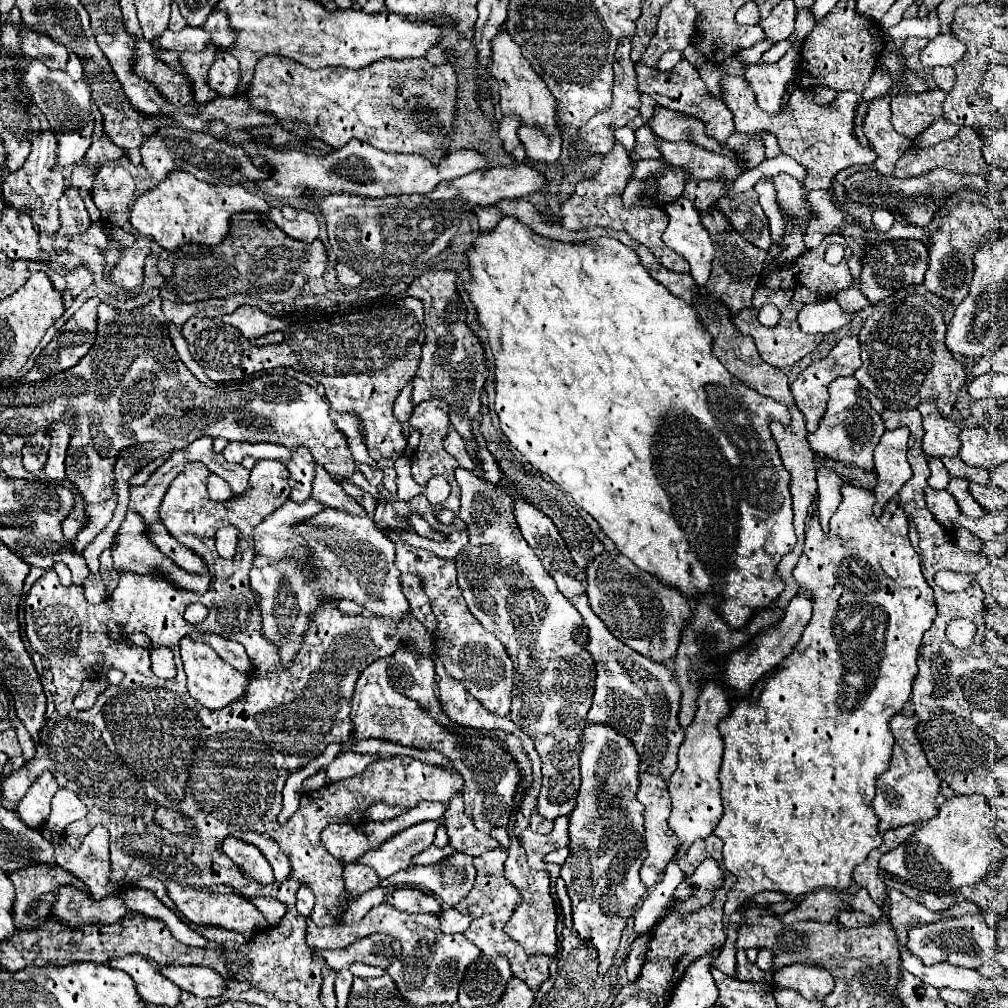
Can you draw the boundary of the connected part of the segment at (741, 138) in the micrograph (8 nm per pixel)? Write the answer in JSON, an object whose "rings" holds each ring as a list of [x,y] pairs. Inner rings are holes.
{"rings":[[[732,133],[726,141],[728,147],[732,147],[746,163],[744,169],[752,169],[758,163],[762,163],[766,159],[764,155],[764,145],[760,141],[760,137],[752,137],[752,135],[742,135],[742,133]]]}

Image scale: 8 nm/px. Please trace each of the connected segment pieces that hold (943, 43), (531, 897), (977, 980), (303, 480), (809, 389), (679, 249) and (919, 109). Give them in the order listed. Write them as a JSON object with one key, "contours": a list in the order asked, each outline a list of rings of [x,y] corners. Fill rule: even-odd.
{"contours":[[[[940,35],[922,49],[920,61],[924,67],[950,67],[964,55],[964,45],[954,35]]],[[[508,849],[508,861],[504,867],[506,879],[512,881],[522,893],[522,903],[518,905],[516,913],[512,915],[510,923],[506,925],[506,931],[514,931],[514,939],[524,947],[528,955],[548,955],[552,957],[556,953],[556,905],[550,895],[550,873],[548,871],[534,871],[526,865],[526,851],[524,849]]],[[[906,947],[900,949],[900,959],[906,971],[910,971],[912,975],[920,977],[922,983],[932,985],[936,989],[948,987],[948,989],[958,989],[958,991],[982,991],[982,975],[976,969],[950,965],[946,961],[924,965],[918,957],[910,955]]],[[[306,449],[292,451],[292,461],[286,465],[290,471],[290,499],[294,503],[304,503],[312,495],[312,481],[316,473],[316,461]]],[[[848,335],[848,337],[842,337],[832,349],[828,355],[812,361],[812,367],[806,367],[802,369],[798,375],[796,375],[796,381],[790,385],[792,389],[792,395],[794,395],[794,401],[796,401],[796,407],[804,413],[806,417],[806,427],[808,427],[808,433],[816,431],[816,425],[820,421],[820,417],[824,415],[824,409],[826,409],[826,403],[828,403],[828,383],[834,381],[836,377],[840,375],[854,375],[854,371],[860,367],[860,349],[858,349],[858,337],[854,335]]],[[[680,197],[676,203],[666,207],[666,213],[670,223],[662,233],[662,241],[690,263],[690,275],[698,285],[704,285],[710,275],[714,247],[696,207],[686,197]]],[[[932,89],[928,93],[901,94],[890,103],[891,123],[896,133],[914,139],[920,131],[924,131],[934,119],[942,117],[942,101],[946,93],[942,89]],[[932,101],[932,111],[930,111]],[[936,101],[936,111],[934,111]]]]}

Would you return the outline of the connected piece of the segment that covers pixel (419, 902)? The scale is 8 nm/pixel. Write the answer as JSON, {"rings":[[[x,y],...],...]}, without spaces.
{"rings":[[[398,887],[390,891],[386,895],[386,903],[404,913],[424,913],[424,911],[438,913],[440,911],[440,905],[432,895],[420,889],[412,889],[412,887]]]}

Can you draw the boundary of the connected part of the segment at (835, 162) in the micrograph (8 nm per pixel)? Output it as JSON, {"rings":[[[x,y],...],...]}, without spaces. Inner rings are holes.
{"rings":[[[876,67],[868,89],[862,95],[854,93],[838,93],[834,103],[830,107],[820,107],[812,101],[812,95],[804,89],[796,89],[790,99],[790,107],[780,111],[780,125],[778,125],[778,143],[784,145],[786,153],[794,157],[800,165],[808,169],[808,179],[802,183],[804,191],[816,189],[816,187],[828,187],[830,179],[852,165],[870,165],[876,161],[876,153],[872,149],[862,147],[856,141],[856,135],[852,133],[852,119],[854,109],[860,99],[872,101],[872,97],[880,97],[888,89],[888,81],[884,81],[884,73],[880,73],[880,67]]]}

